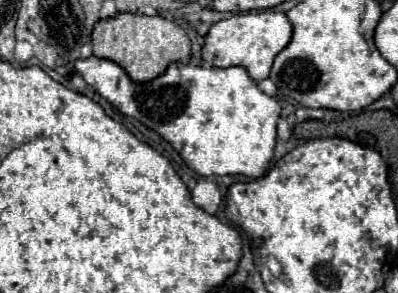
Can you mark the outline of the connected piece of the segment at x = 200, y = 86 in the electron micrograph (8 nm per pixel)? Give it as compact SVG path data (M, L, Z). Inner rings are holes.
M90 56L76 60L76 72L124 116L140 120L170 142L188 168L200 176L242 174L258 178L270 166L280 104L264 94L242 66L204 68L172 62L158 78L134 82L120 64Z

